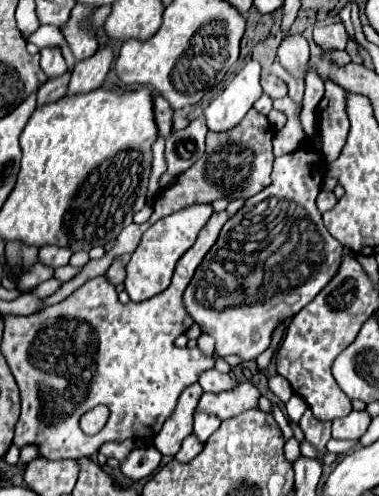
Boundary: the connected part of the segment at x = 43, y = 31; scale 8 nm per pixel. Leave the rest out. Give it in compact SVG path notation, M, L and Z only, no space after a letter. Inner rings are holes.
M41 25L36 32L27 39L29 43L35 44L40 49L52 45L58 45L61 48L63 57L66 60L69 69L73 69L76 63L74 56L61 31L51 25Z

